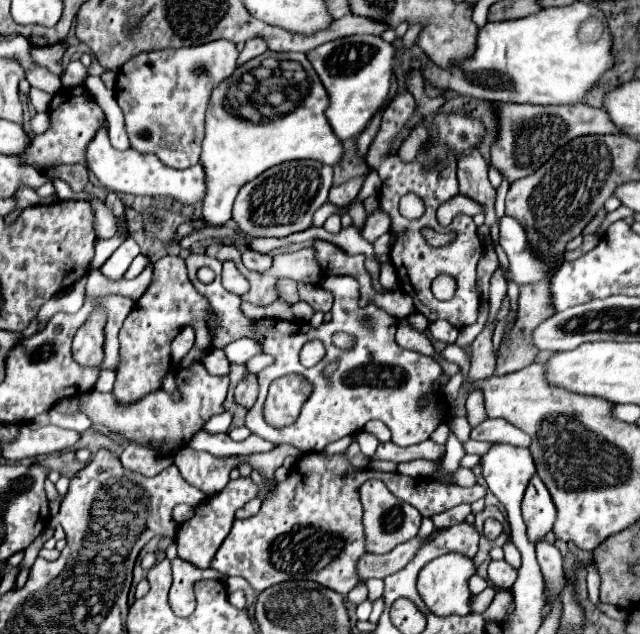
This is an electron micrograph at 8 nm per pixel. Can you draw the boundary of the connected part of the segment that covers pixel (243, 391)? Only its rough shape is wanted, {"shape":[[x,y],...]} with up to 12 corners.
{"shape":[[246,372],[234,390],[236,404],[252,408],[258,397],[256,374]]}

